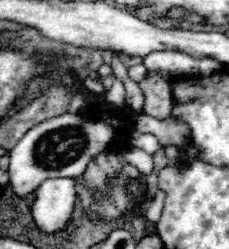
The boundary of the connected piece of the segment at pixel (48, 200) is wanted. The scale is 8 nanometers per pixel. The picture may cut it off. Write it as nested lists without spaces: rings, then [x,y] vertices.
[[[56,177],[56,179],[46,179],[36,189],[32,215],[38,229],[42,229],[44,233],[54,233],[68,223],[76,201],[74,187],[76,187],[74,179]]]

